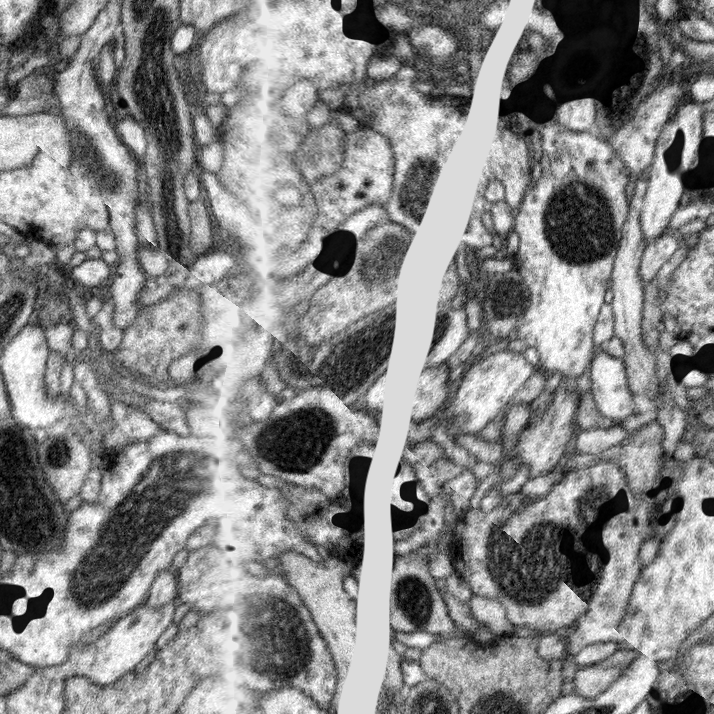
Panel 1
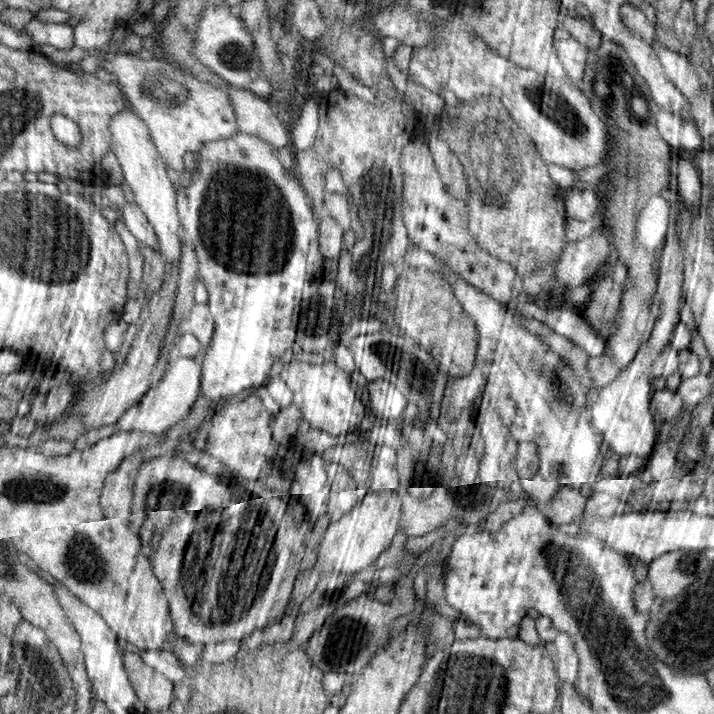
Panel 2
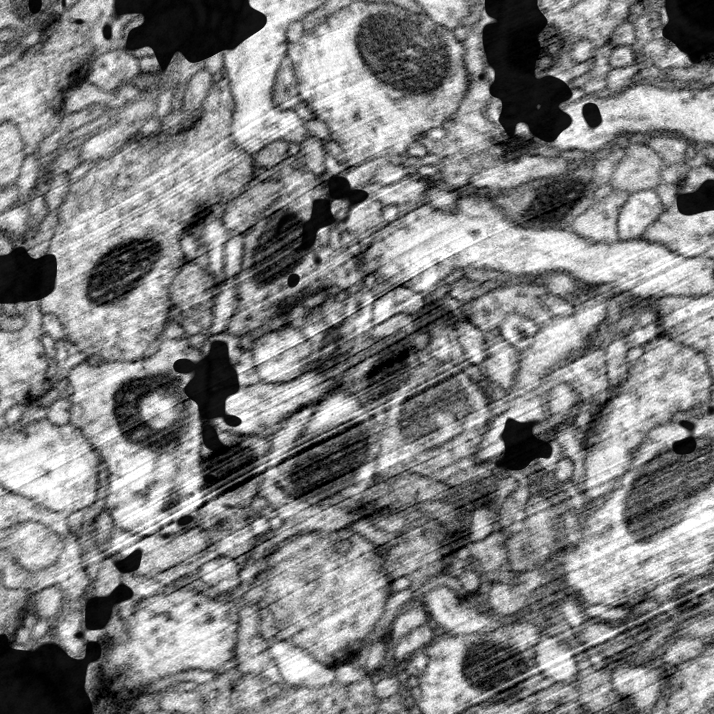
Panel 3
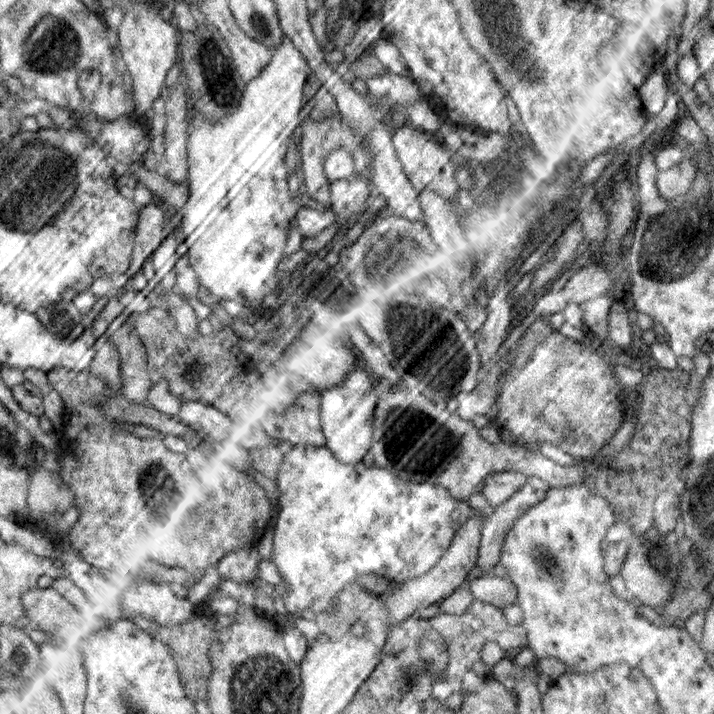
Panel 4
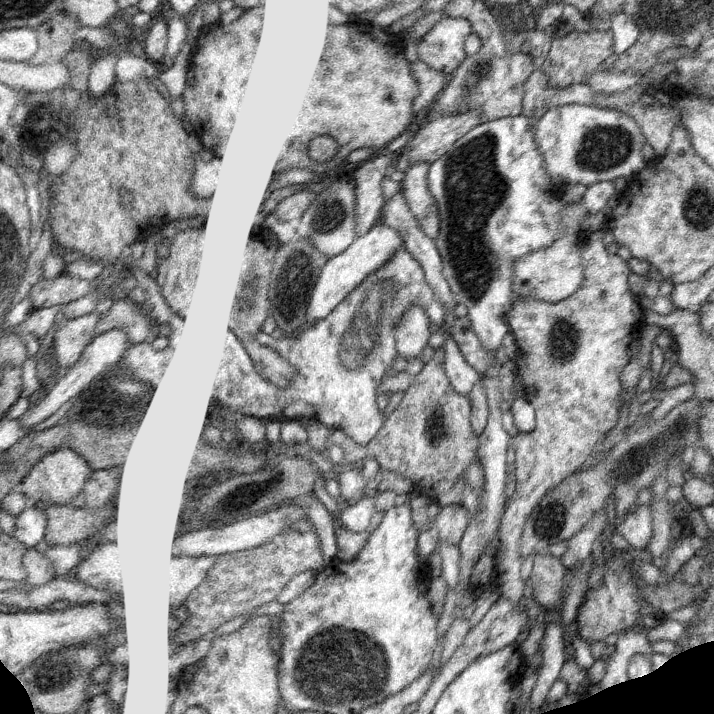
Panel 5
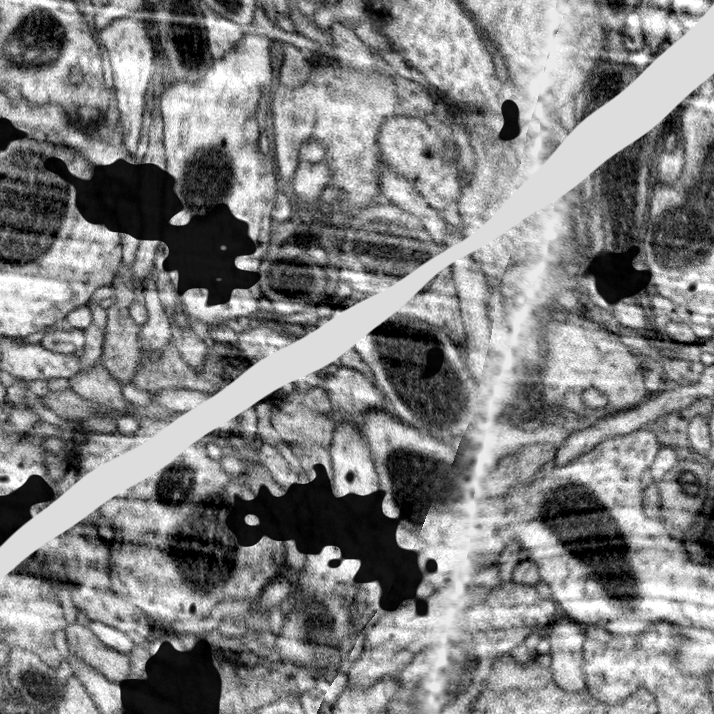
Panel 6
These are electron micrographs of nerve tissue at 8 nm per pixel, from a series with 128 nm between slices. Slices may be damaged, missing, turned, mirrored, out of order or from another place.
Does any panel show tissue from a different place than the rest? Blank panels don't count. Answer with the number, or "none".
none

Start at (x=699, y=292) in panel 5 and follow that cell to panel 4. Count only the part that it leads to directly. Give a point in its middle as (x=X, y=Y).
(x=153, y=600)

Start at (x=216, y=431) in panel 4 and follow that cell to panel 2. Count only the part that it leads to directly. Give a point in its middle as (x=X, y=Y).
(x=35, y=517)

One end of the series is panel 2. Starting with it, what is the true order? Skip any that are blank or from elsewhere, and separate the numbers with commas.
2, 1, 6, 4, 3, 5

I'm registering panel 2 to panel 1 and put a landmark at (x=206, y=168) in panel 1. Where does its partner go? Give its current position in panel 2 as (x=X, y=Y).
(x=586, y=241)

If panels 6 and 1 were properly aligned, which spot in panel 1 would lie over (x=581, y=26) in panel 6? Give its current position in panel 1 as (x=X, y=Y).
(x=175, y=42)

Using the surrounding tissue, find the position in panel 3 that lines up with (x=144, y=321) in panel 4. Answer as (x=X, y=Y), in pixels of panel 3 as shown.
(x=308, y=186)

